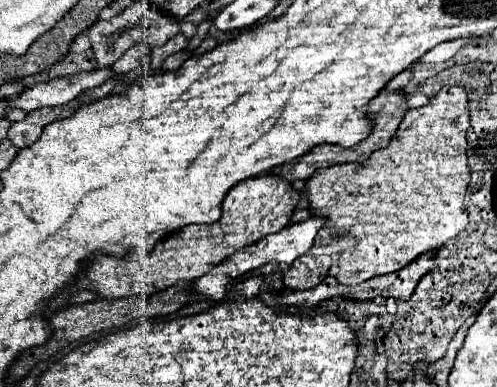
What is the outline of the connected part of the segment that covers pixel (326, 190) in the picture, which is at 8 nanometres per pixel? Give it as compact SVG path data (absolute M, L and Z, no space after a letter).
M442 87L424 107L418 109L408 109L396 135L392 137L392 141L388 143L388 147L384 149L376 149L364 163L342 163L342 165L332 165L326 169L318 169L316 175L312 175L304 189L306 189L306 197L308 197L308 211L312 217L324 217L326 223L324 227L318 231L314 245L310 247L308 253L304 253L302 257L298 257L290 269L284 275L284 285L292 291L306 291L312 289L320 283L322 277L336 277L338 283L342 285L358 285L362 281L368 281L376 275L386 275L386 273L394 273L402 267L406 267L410 261L414 261L418 255L426 253L426 251L434 251L438 247L442 247L444 243L448 243L450 239L454 239L466 225L468 225L468 215L462 209L462 201L466 195L466 187L468 187L468 179L470 179L470 171L466 165L466 129L468 129L468 121L470 121L470 113L468 113L468 97L466 91L462 87Z

